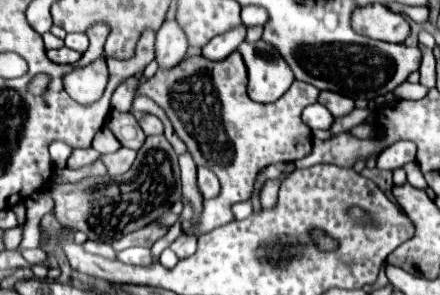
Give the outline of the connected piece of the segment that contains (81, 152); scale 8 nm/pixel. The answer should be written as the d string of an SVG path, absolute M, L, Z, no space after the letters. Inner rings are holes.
M74 148L72 150L72 156L68 158L68 166L72 168L80 168L88 162L94 162L100 158L100 152L96 152L94 148Z

